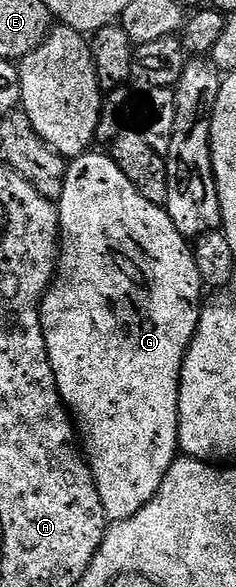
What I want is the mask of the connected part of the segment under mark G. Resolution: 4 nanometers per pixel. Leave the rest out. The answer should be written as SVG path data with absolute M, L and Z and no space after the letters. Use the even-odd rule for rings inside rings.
M87 151L85 156L75 156L69 161L62 192L56 198L58 209L58 230L60 247L56 261L56 271L50 287L42 298L40 315L42 337L46 343L48 362L54 371L54 384L67 412L70 413L80 437L81 447L88 457L90 473L94 475L94 485L100 494L102 508L111 521L127 520L132 514L142 512L158 492L168 470L173 466L178 447L178 376L182 372L182 359L186 347L190 345L198 325L198 312L192 308L198 293L204 290L202 279L194 271L193 253L188 247L163 205L150 203L134 188L132 182L121 172L120 166L111 155Z

